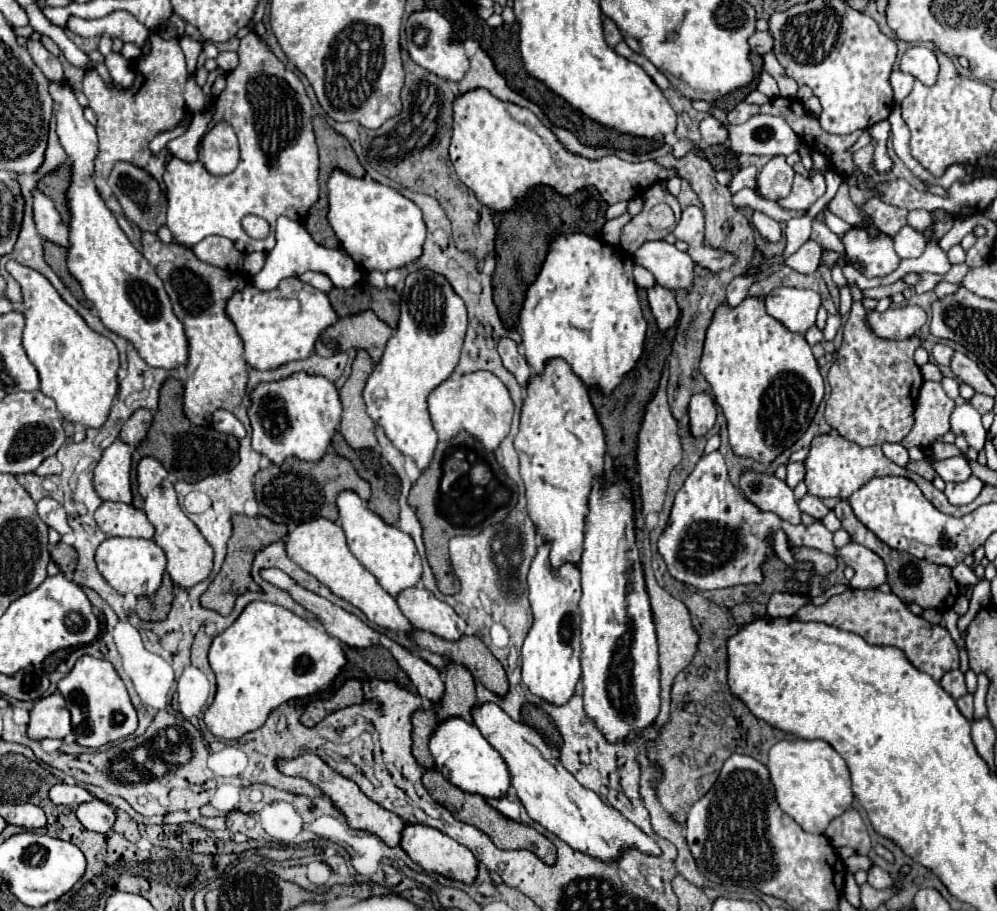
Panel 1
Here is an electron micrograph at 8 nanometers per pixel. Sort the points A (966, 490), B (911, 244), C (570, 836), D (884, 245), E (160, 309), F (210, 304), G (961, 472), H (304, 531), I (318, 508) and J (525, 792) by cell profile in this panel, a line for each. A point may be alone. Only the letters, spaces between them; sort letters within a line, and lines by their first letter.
A
B
C J
D
E
F
G
H
I

